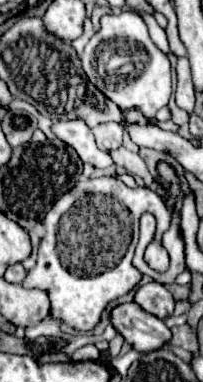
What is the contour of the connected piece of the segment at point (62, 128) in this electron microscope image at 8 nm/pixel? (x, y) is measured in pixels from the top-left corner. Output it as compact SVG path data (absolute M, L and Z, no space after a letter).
M73 120L73 122L55 122L51 126L53 134L69 144L71 148L77 150L79 158L87 164L93 164L95 168L107 168L113 164L109 152L103 152L97 148L93 140L93 132L83 120Z

